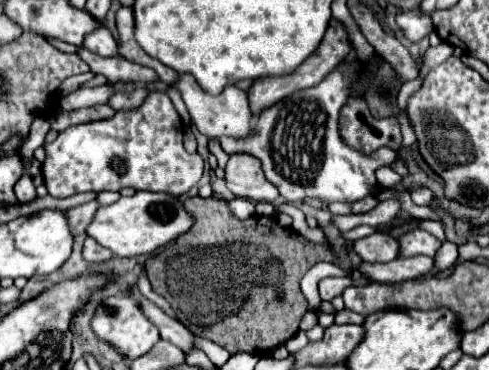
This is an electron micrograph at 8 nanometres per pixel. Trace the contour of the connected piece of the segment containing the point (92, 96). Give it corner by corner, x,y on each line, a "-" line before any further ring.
98,86
98,88
78,88
76,92
62,96
60,98
60,108
70,112
70,110
80,110
96,104
108,104
108,98
114,96
108,86

